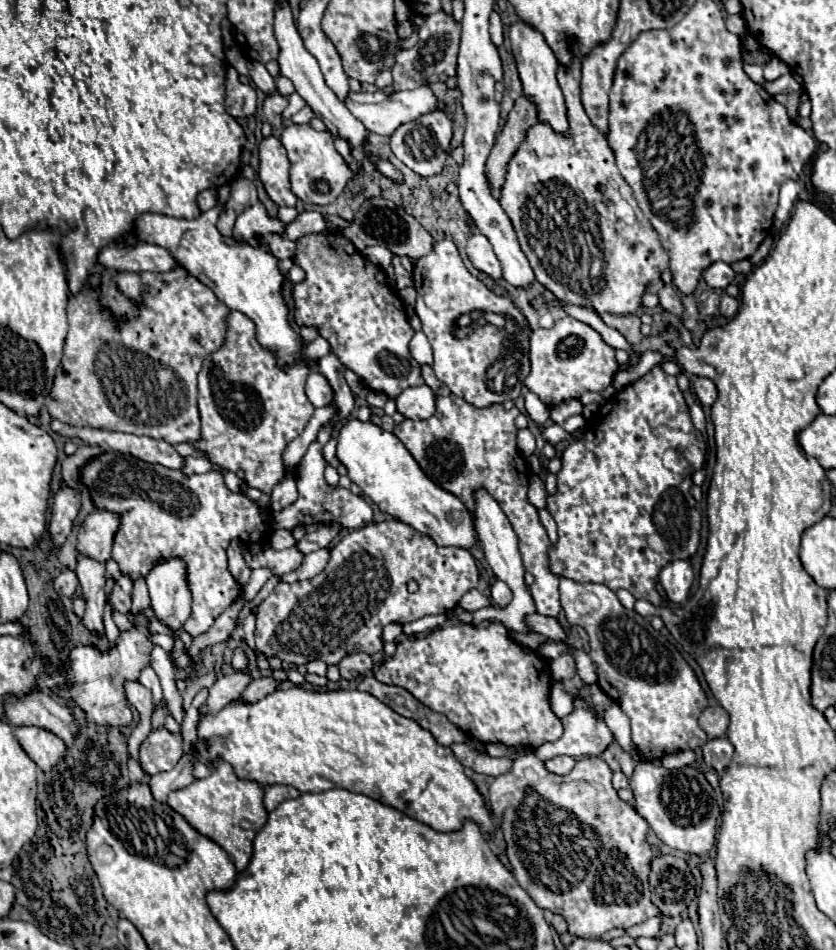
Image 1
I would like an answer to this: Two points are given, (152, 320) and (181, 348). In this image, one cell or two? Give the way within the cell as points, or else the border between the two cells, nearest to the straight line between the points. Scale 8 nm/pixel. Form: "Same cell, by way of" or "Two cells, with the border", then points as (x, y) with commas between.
Same cell, by way of (181, 343)

